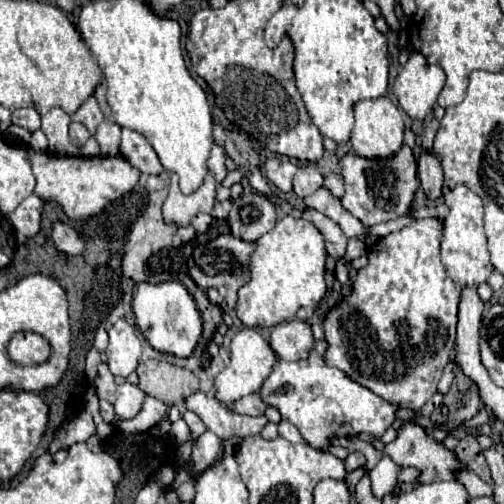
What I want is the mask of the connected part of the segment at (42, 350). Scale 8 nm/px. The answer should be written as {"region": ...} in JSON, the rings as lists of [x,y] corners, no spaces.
{"region":[[[18,332],[8,342],[8,356],[14,364],[40,364],[50,356],[50,344],[40,334]]]}

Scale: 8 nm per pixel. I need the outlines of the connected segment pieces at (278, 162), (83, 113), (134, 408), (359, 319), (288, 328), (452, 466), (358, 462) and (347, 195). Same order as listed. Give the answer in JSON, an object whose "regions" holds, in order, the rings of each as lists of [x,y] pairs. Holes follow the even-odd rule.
{"regions":[[[[274,156],[264,162],[264,174],[266,174],[268,182],[272,182],[282,192],[292,190],[292,178],[294,178],[296,170],[298,170],[298,166],[292,164],[286,156]]],[[[90,96],[70,118],[72,118],[74,122],[82,122],[82,124],[88,128],[90,134],[94,134],[94,132],[96,132],[96,126],[104,120],[102,110],[100,110],[100,106],[98,106],[98,102],[96,102],[94,96]]],[[[128,382],[120,384],[116,388],[116,404],[114,404],[116,414],[124,420],[138,416],[138,412],[142,410],[144,398],[146,398],[146,394],[138,386],[128,384]]],[[[436,218],[414,220],[398,232],[390,232],[378,238],[368,248],[368,264],[360,268],[352,282],[352,292],[342,298],[332,310],[328,310],[322,326],[326,334],[328,348],[324,352],[324,362],[328,366],[340,368],[350,380],[366,386],[384,400],[402,408],[422,408],[428,398],[436,392],[436,384],[450,360],[450,350],[456,340],[456,316],[460,302],[460,288],[444,272],[440,262],[440,222]],[[430,330],[430,352],[420,350]],[[408,350],[414,352],[414,364],[404,364]]],[[[290,320],[274,327],[270,334],[270,346],[278,346],[281,359],[296,361],[308,357],[314,346],[311,326],[306,321]]],[[[406,424],[406,426],[400,430],[400,434],[402,434],[402,436],[398,436],[392,444],[386,444],[384,454],[390,456],[390,458],[392,458],[398,466],[402,466],[402,468],[404,468],[404,466],[414,466],[414,468],[418,468],[418,470],[422,472],[420,478],[418,478],[420,484],[434,482],[434,480],[452,480],[452,478],[456,478],[456,476],[454,476],[454,470],[460,468],[458,458],[456,458],[450,450],[446,450],[440,442],[432,440],[430,436],[426,436],[426,430],[424,430],[424,428],[420,428],[420,426],[416,426],[416,424]]],[[[350,452],[348,458],[346,458],[346,470],[348,472],[352,472],[352,470],[364,466],[364,464],[366,464],[366,458],[364,458],[362,452]]],[[[402,144],[398,154],[390,158],[362,158],[354,152],[348,152],[346,156],[340,158],[340,168],[344,178],[344,190],[346,190],[342,196],[342,206],[352,216],[356,216],[364,226],[374,226],[404,216],[418,190],[416,160],[408,144]]]]}

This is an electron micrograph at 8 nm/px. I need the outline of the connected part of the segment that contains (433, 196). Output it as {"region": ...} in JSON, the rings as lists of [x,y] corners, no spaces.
{"region":[[[422,154],[420,162],[418,162],[418,176],[420,176],[420,186],[426,192],[428,200],[438,200],[442,194],[442,168],[440,168],[440,160],[434,154]]]}

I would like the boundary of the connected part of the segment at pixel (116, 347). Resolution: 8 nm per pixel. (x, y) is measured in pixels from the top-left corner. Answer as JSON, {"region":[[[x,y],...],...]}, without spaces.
{"region":[[[120,318],[112,328],[110,328],[110,342],[106,348],[108,356],[108,366],[114,376],[126,378],[130,372],[136,370],[140,354],[142,354],[142,344],[134,332],[134,328]]]}

